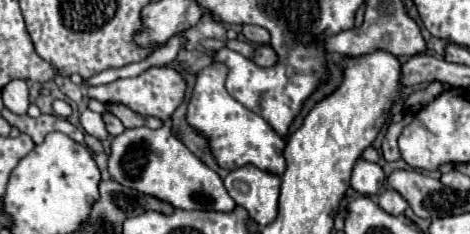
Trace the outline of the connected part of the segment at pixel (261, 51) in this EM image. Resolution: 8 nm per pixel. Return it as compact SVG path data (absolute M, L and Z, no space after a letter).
M257 46L255 48L255 60L253 60L257 66L263 66L263 68L271 68L279 62L279 56L273 52L271 46Z

